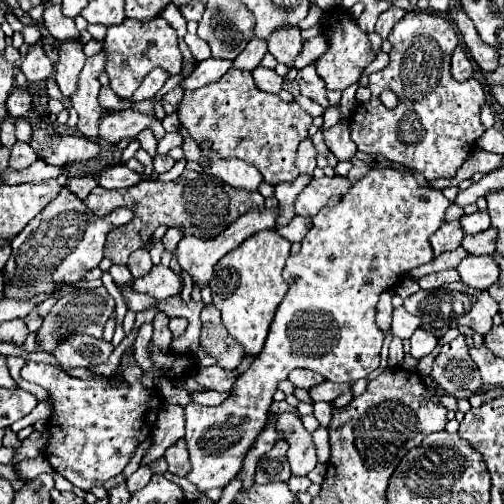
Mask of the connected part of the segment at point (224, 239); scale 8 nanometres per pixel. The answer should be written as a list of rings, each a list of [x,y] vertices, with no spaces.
[[[263,209],[263,211],[247,211],[245,215],[241,215],[241,219],[237,219],[233,225],[229,225],[221,235],[217,235],[213,239],[199,239],[199,237],[193,237],[193,235],[187,235],[177,245],[177,251],[175,251],[177,263],[181,265],[181,269],[185,273],[191,275],[193,285],[203,289],[203,287],[209,285],[209,281],[213,277],[213,269],[215,269],[215,265],[217,265],[217,261],[221,257],[225,257],[229,251],[237,249],[251,235],[255,235],[255,233],[259,233],[263,229],[273,229],[275,219],[277,219],[277,209],[275,211],[267,211],[267,209]]]

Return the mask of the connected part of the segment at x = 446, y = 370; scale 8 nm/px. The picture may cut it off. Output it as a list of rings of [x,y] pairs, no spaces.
[[[461,333],[457,339],[451,343],[443,345],[441,353],[433,361],[433,371],[431,377],[437,379],[437,383],[445,391],[479,391],[483,387],[477,365],[473,363],[467,345],[465,345],[465,335]]]

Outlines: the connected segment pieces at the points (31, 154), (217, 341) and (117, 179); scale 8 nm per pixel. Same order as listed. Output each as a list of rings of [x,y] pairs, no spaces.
[[[17,141],[11,149],[11,161],[9,161],[9,167],[11,169],[25,169],[29,167],[31,163],[35,163],[37,155],[35,151],[29,147],[29,143],[21,143]]]
[[[205,305],[201,311],[201,347],[217,361],[219,367],[233,371],[243,359],[243,347],[227,333],[221,323],[221,313],[215,305]]]
[[[107,165],[99,169],[97,173],[97,183],[105,189],[121,189],[121,187],[131,187],[141,179],[139,173],[127,169],[125,165]]]

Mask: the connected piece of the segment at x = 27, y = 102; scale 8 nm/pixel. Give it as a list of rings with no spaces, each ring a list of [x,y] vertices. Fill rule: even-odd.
[[[13,91],[7,99],[7,111],[9,111],[9,117],[13,119],[19,119],[23,117],[29,109],[31,109],[31,103],[33,103],[33,95],[29,91]]]

